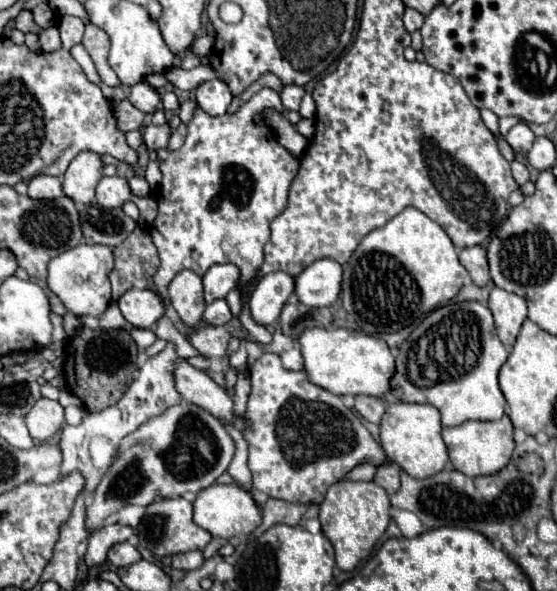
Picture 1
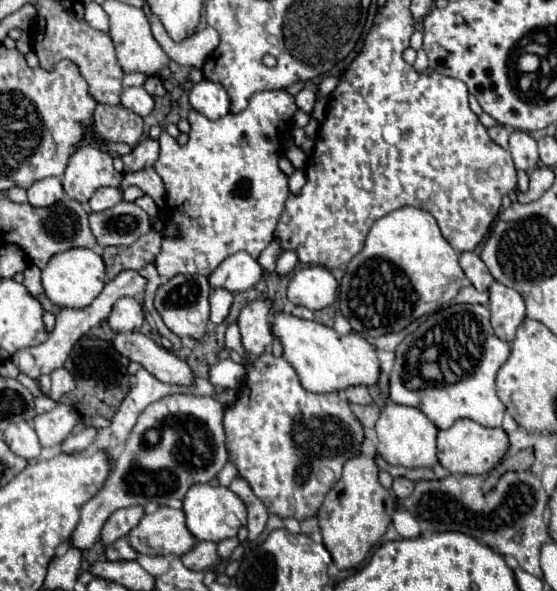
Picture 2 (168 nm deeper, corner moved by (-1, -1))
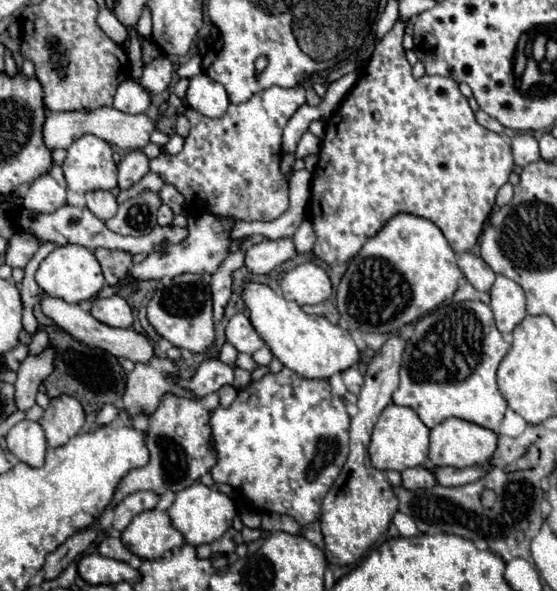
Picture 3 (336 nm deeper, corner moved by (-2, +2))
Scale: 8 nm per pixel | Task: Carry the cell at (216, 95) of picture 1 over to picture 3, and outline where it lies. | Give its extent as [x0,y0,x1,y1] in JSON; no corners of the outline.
[186,73,230,117]

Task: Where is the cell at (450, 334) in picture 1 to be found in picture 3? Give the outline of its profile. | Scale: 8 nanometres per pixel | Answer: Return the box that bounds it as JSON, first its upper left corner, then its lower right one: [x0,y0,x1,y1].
[392,303,510,431]

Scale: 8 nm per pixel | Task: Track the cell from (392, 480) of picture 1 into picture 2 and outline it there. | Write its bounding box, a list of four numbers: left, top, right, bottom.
[391,478,413,498]

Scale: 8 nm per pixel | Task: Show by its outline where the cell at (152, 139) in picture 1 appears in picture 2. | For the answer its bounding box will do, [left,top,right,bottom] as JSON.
[121,138,159,172]

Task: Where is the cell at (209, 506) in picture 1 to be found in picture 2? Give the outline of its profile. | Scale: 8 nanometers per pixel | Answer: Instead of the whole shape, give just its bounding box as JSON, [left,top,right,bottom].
[183,484,247,542]

